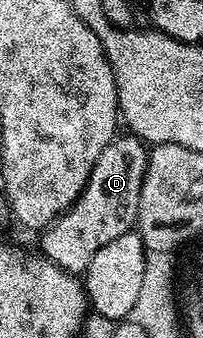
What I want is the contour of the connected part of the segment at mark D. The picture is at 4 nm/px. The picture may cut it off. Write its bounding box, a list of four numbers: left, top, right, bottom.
[39,133,148,273]

